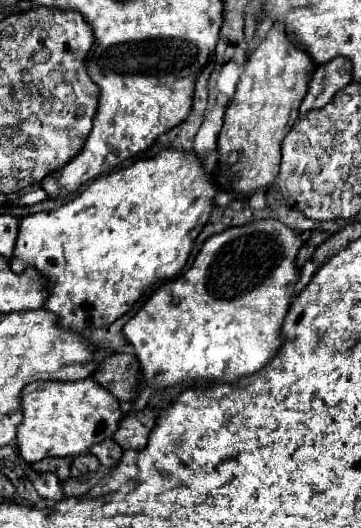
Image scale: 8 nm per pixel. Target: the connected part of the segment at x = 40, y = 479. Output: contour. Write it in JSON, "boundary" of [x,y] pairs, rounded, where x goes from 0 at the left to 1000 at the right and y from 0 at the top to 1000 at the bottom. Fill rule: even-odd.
{"boundary":[[[136,892],[130,896],[91,896],[86,915],[119,945],[147,945],[147,949],[175,945],[175,930],[163,922],[163,907],[152,896],[136,896]]]}

